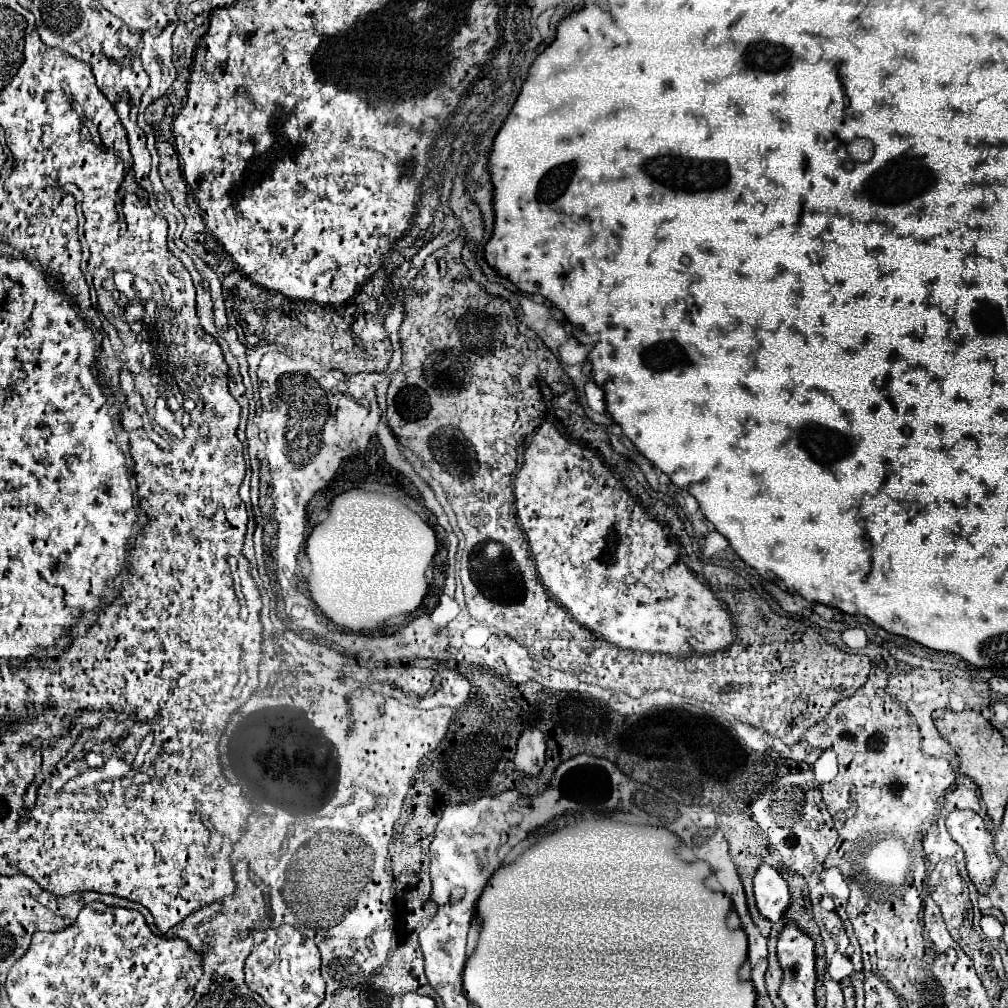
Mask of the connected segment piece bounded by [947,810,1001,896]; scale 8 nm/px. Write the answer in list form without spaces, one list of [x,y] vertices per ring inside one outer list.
[[[955,810],[947,816],[951,838],[965,850],[967,874],[979,896],[985,896],[995,884],[1001,858],[993,848],[993,834],[985,828],[983,818],[973,810]]]

